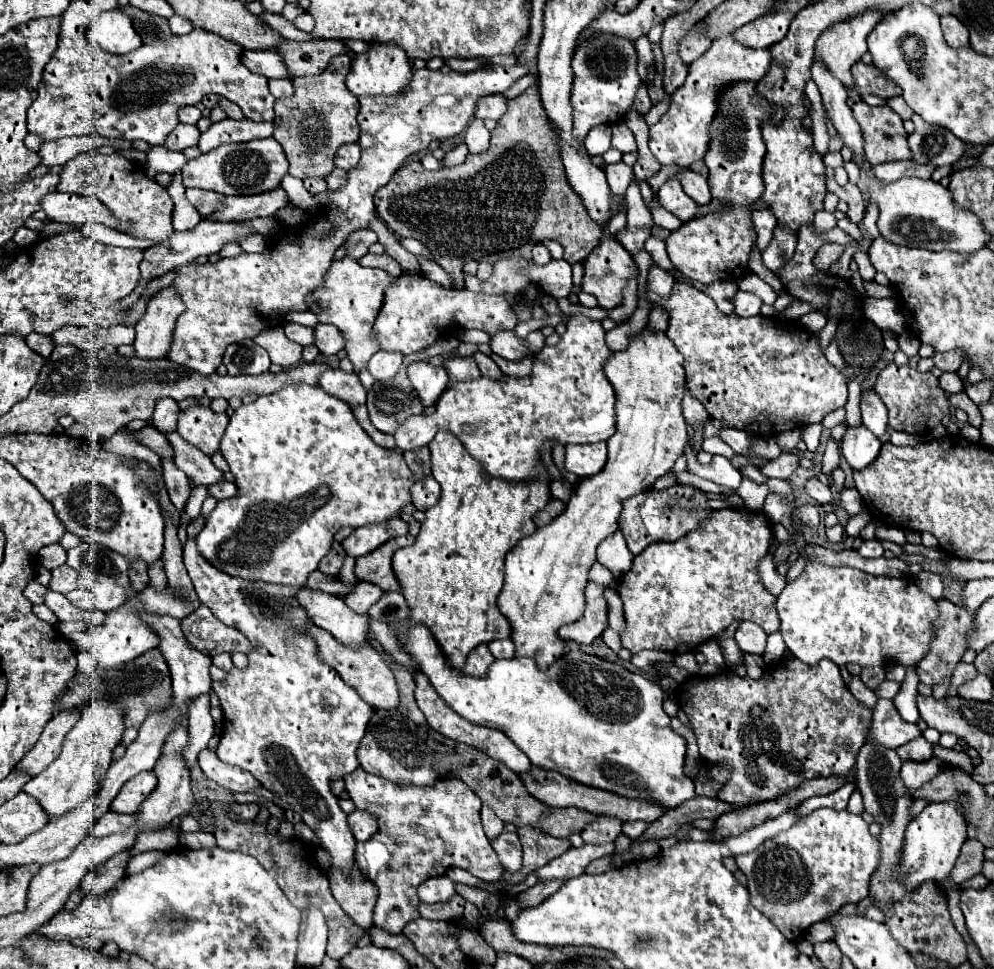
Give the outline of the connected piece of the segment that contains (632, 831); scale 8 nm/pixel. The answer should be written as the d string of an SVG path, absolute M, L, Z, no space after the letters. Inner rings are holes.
M630 821L630 823L624 823L624 825L622 825L622 833L624 833L626 837L630 837L632 841L636 841L636 839L644 833L646 825L648 825L648 823L644 823L644 821Z

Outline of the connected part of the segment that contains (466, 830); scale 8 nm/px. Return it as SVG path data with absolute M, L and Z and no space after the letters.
M358 767L346 775L344 781L356 807L378 819L378 833L366 843L356 845L356 863L360 871L380 889L374 907L376 927L390 933L402 933L406 923L420 917L416 887L430 877L444 875L450 867L464 867L482 881L496 881L502 875L504 869L496 851L482 831L482 801L460 779L442 779L426 791L420 791L414 785L398 787L388 779L364 773Z

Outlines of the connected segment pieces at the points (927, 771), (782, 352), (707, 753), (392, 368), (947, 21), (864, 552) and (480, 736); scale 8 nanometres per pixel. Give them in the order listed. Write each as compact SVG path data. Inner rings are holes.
M932 757L932 759L928 759L928 761L920 761L920 763L916 763L916 761L906 761L904 765L902 765L902 781L904 781L904 785L906 787L910 787L910 789L920 789L922 787L922 783L928 783L940 769L944 769L946 765L944 763L940 763L936 757Z
M680 281L674 283L668 297L646 291L644 298L650 303L656 299L658 305L666 307L670 315L666 335L684 355L688 393L698 399L706 407L708 415L720 421L724 427L740 429L752 437L776 437L784 429L820 423L830 411L846 405L846 377L826 361L818 347L818 335L796 327L794 321L774 315L758 315L748 319L734 313L722 315L722 311L718 311L716 303L706 293L696 291L692 285Z
M792 659L792 661L786 661L786 667L778 665L778 667L770 667L768 671L764 671L762 679L754 681L750 677L742 677L738 679L738 675L734 675L732 671L726 671L726 673L720 673L716 677L698 677L698 679L688 679L682 687L680 687L680 707L684 709L688 721L690 721L690 727L698 739L698 747L700 747L700 755L708 761L708 763L722 763L726 765L730 771L732 771L732 777L730 781L722 787L722 791L718 793L718 799L722 799L724 803L730 803L730 805L752 805L752 803L760 803L760 801L770 801L770 799L778 799L786 793L790 793L792 789L796 789L800 783L808 781L808 779L816 779L816 777L844 777L856 763L856 755L860 751L860 747L864 745L866 741L866 733L870 729L870 723L872 723L872 711L864 711L858 701L854 699L854 695L846 689L842 677L840 677L840 669L834 667L834 663L830 663L828 659L824 659L822 663L818 665L806 665L798 659ZM754 705L760 705L764 709L764 715L762 719L754 721L750 719L748 711L750 707Z
M378 351L368 361L368 369L374 379L388 381L398 373L398 369L402 367L402 361L404 361L404 355L400 355L398 351Z
M944 15L942 17L942 31L944 31L944 39L952 49L960 49L964 45L968 45L968 29L954 19L954 15Z
M870 539L870 541L862 543L862 547L858 549L858 553L862 557L882 557L884 549L882 549L882 543L878 539Z
M416 671L414 673L414 681L416 681L416 691L414 691L414 697L416 697L416 703L420 707L420 711L426 715L426 721L428 725L446 735L448 739L454 739L454 741L460 741L460 743L466 743L470 747L476 747L480 751L484 751L486 755L506 763L506 767L510 767L514 773L522 773L522 771L528 771L530 769L530 759L500 731L500 729L490 729L490 727L482 727L482 725L476 725L476 723L470 723L466 719L462 719L454 709L446 707L446 703L442 701L442 697L434 691L434 687L430 685L430 681L426 679L426 675L422 675L422 671Z

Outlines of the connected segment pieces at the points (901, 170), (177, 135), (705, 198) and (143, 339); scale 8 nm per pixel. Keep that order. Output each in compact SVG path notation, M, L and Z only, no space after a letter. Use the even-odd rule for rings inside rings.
M890 161L888 165L878 165L874 167L874 175L880 183L890 183L890 181L896 181L904 175L912 175L912 177L924 177L924 179L930 179L932 173L934 173L934 165L920 165L918 161Z
M178 123L176 129L166 137L164 147L174 149L174 151L182 151L186 147L196 145L200 139L200 131L196 125L186 125L186 123Z
M682 169L674 177L684 187L684 193L690 195L698 205L708 205L710 203L710 187L708 187L708 181L702 175L698 175L690 169Z
M174 287L160 289L146 305L146 313L136 323L136 355L142 359L166 357L178 315L184 313L184 303Z

